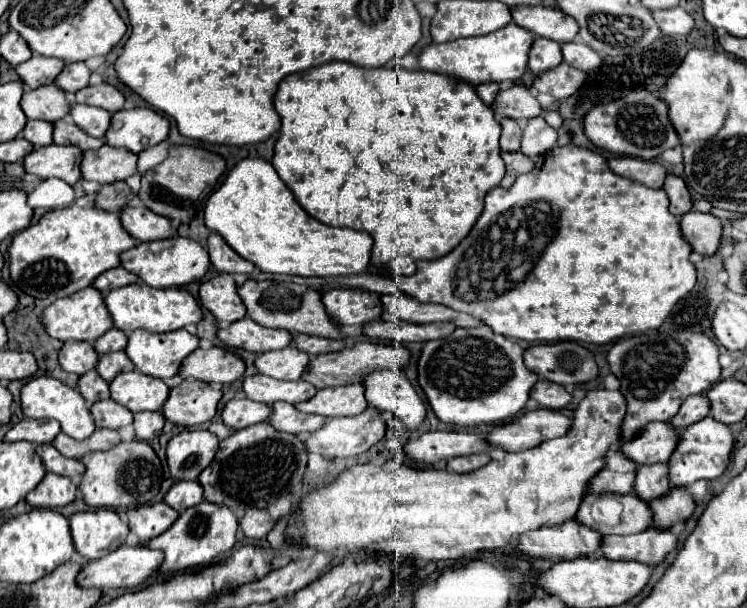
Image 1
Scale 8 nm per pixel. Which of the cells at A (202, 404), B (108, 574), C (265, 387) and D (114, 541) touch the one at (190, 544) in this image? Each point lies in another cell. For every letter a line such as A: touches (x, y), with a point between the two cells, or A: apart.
A: apart
B: touches (160, 550)
C: apart
D: apart

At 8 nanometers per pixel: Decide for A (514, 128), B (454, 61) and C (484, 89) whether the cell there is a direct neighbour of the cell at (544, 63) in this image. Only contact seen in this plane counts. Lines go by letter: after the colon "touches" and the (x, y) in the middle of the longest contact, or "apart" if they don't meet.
A: apart
B: touches (528, 54)
C: apart

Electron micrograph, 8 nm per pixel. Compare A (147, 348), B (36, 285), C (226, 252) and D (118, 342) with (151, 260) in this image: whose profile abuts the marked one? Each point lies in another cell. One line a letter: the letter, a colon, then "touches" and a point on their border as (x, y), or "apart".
A: apart
B: touches (124, 251)
C: touches (208, 256)
D: apart

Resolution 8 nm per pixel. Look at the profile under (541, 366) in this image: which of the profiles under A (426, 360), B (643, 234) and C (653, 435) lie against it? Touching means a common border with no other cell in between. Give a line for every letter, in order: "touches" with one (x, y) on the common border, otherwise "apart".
A: touches (528, 368)
B: touches (560, 341)
C: apart

